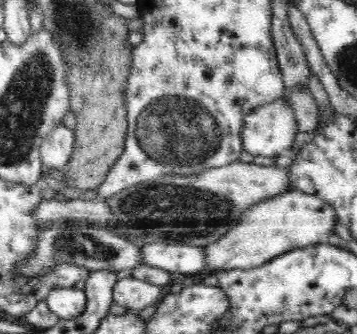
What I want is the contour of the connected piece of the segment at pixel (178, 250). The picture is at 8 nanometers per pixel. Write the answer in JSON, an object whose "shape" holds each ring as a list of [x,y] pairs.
{"shape":[[[159,240],[145,242],[140,249],[145,266],[163,268],[170,273],[190,275],[205,267],[204,250],[200,245]]]}

